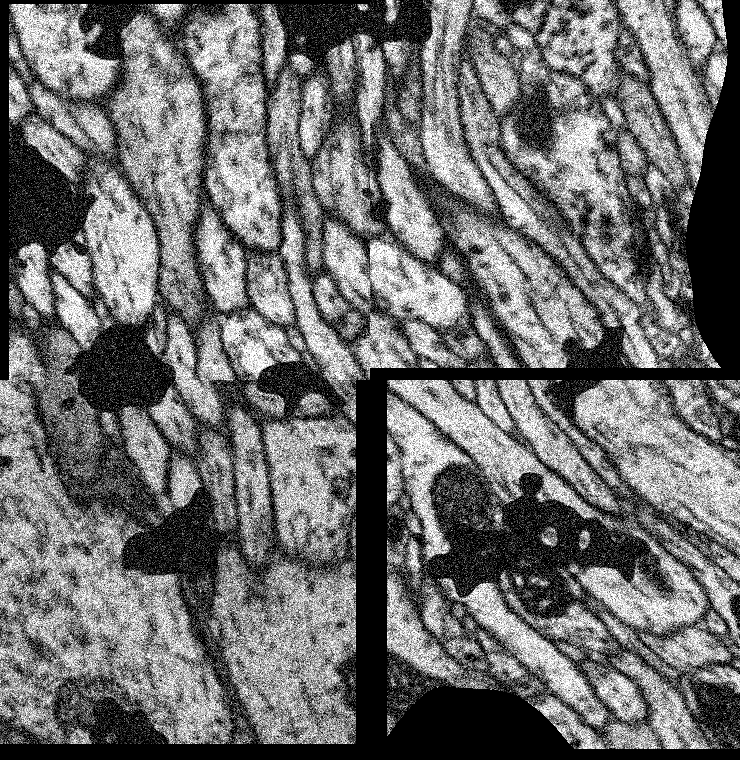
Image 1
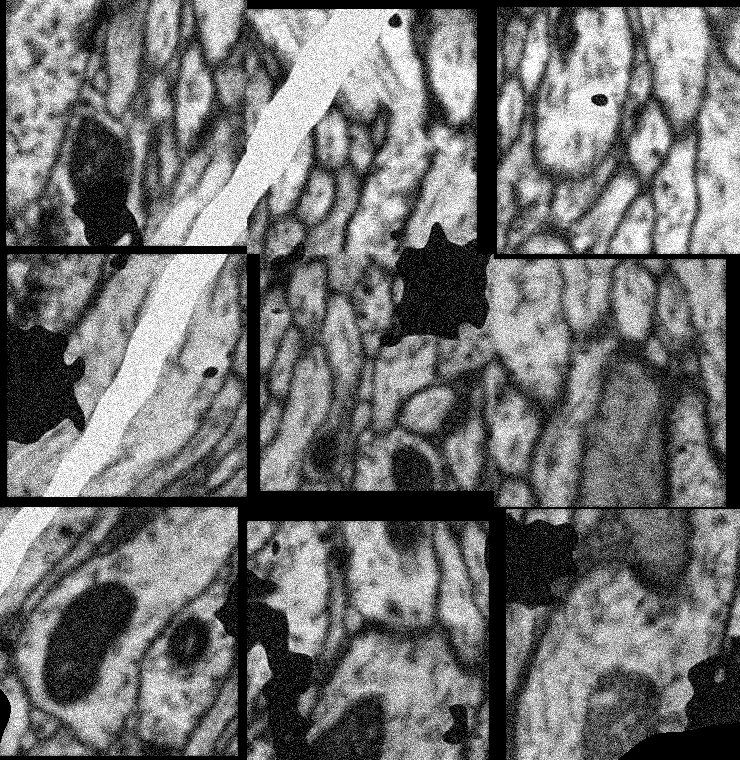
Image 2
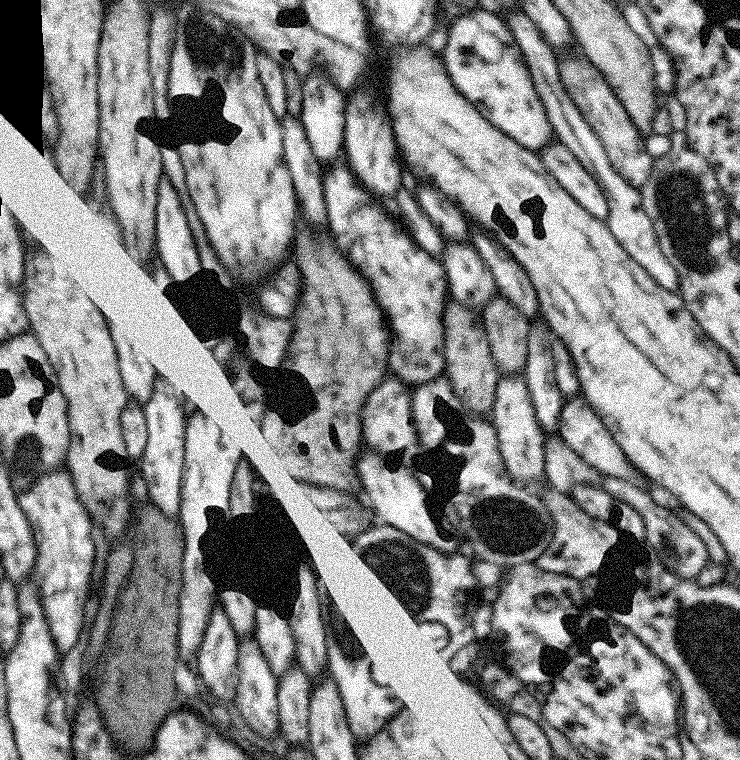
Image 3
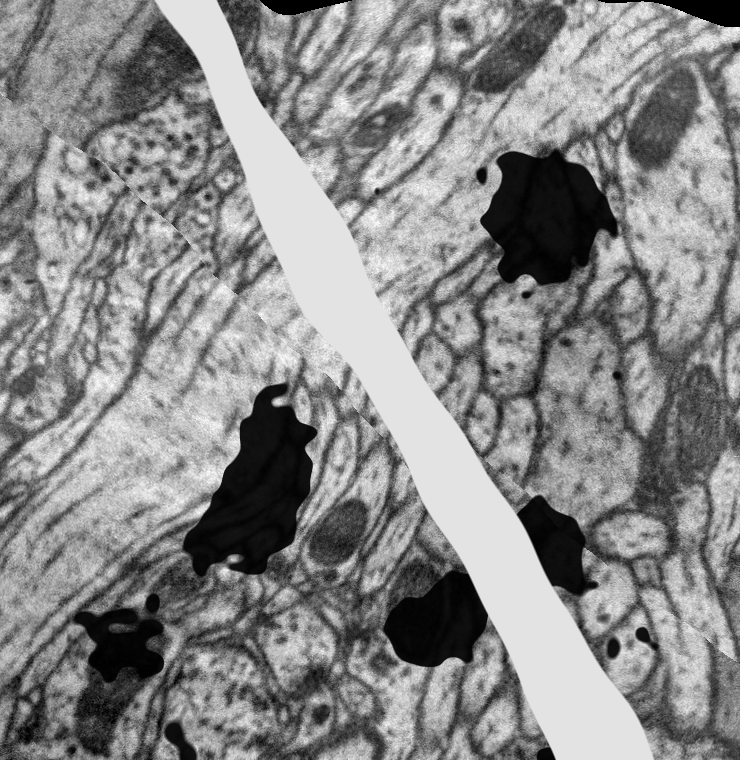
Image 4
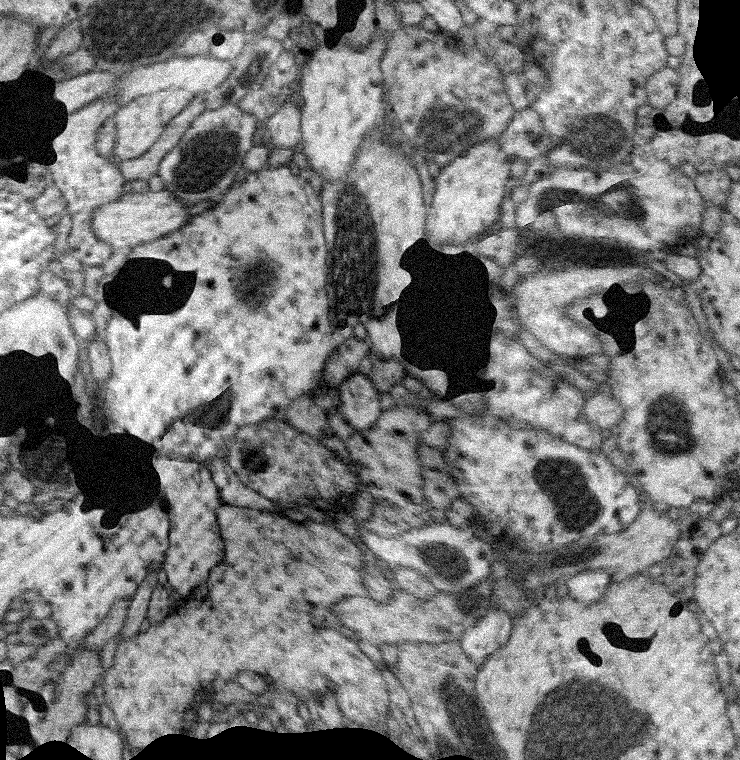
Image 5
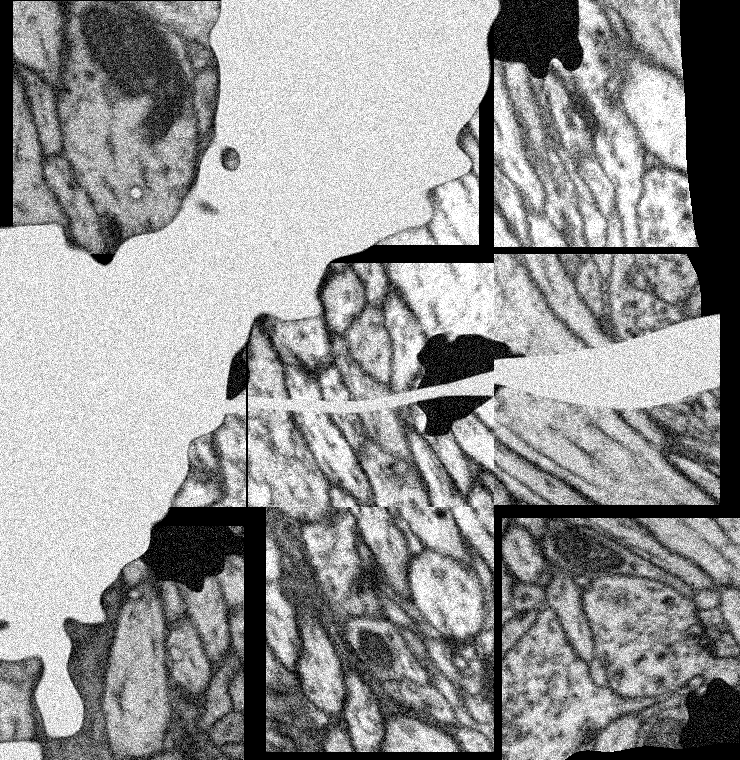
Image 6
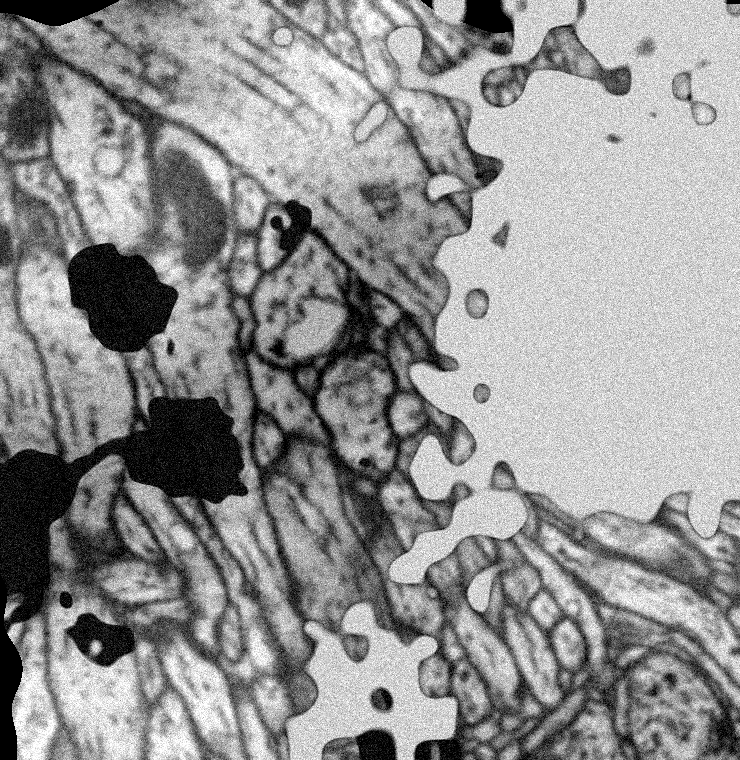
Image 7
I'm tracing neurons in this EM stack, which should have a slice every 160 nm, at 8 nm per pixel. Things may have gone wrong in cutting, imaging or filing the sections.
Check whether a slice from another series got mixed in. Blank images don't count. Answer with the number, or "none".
5

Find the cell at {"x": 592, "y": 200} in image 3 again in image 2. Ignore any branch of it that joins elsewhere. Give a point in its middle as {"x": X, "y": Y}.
{"x": 193, "y": 99}

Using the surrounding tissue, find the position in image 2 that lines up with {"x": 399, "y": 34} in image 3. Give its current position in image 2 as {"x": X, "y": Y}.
{"x": 306, "y": 20}

